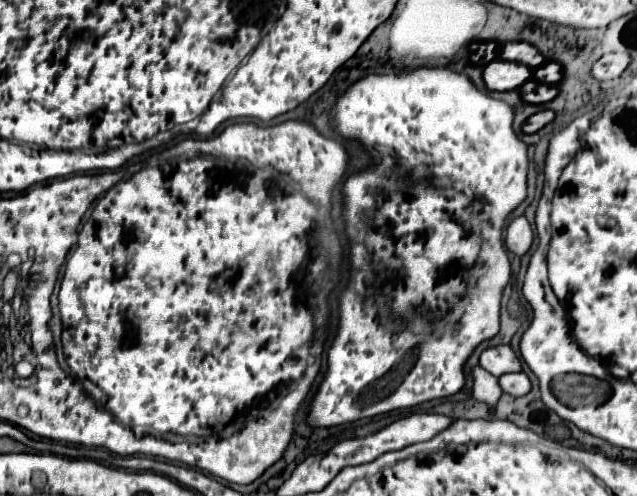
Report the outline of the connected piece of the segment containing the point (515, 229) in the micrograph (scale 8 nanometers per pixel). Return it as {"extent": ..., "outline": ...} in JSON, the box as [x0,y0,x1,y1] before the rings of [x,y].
{"extent":[506,216,534,256],"outline":[[[524,216],[510,222],[510,226],[506,230],[506,248],[510,252],[524,256],[530,250],[532,240],[534,240],[534,234],[532,234],[532,228]]]}

